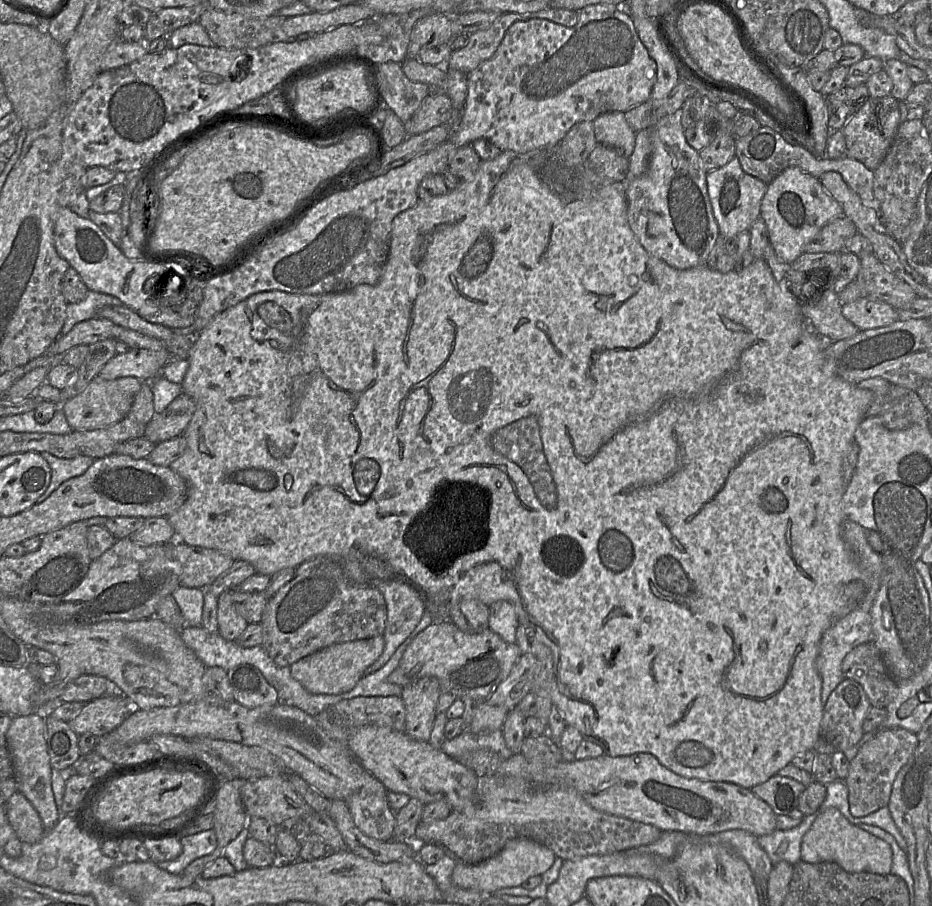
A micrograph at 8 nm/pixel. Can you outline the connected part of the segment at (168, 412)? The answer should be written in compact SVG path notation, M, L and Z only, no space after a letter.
M182 392L163 412L155 413L146 424L144 437L157 444L182 435L195 410L193 399Z

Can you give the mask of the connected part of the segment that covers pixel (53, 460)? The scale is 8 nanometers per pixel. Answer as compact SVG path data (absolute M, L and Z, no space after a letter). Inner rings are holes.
M43 452L41 455L51 468L51 481L37 503L48 498L63 482L85 473L95 461L95 458L86 455L74 458L59 458L48 452Z

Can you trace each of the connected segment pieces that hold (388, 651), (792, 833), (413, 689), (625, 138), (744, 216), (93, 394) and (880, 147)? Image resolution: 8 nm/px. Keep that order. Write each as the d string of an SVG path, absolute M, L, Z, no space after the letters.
M405 579L373 581L382 593L387 608L383 634L385 647L381 656L365 670L364 676L374 673L389 661L396 649L413 632L426 610L426 600L421 592Z
M816 814L805 815L801 823L790 830L776 829L770 834L758 837L760 846L767 853L772 864L786 861L795 865L801 861L802 838L815 818Z
M423 677L405 686L401 698L406 709L405 733L418 741L429 742L441 694L435 677Z
M609 111L593 120L598 143L612 146L624 156L630 157L635 148L636 132L625 119L624 112Z
M737 156L726 165L707 172L707 192L719 233L726 239L750 230L752 224L760 217L762 199L767 191L767 184L744 172Z
M96 376L78 395L61 406L72 430L85 431L105 428L122 420L130 411L133 400L141 389L142 381L136 377L120 377L104 380Z
M891 95L869 97L842 128L846 157L855 159L874 171L885 158L900 123L899 101L896 98Z

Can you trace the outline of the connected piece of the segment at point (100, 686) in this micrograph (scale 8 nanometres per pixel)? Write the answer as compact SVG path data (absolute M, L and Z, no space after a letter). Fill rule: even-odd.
M85 674L71 681L59 699L62 702L87 703L105 694L118 693L118 687L107 678Z

